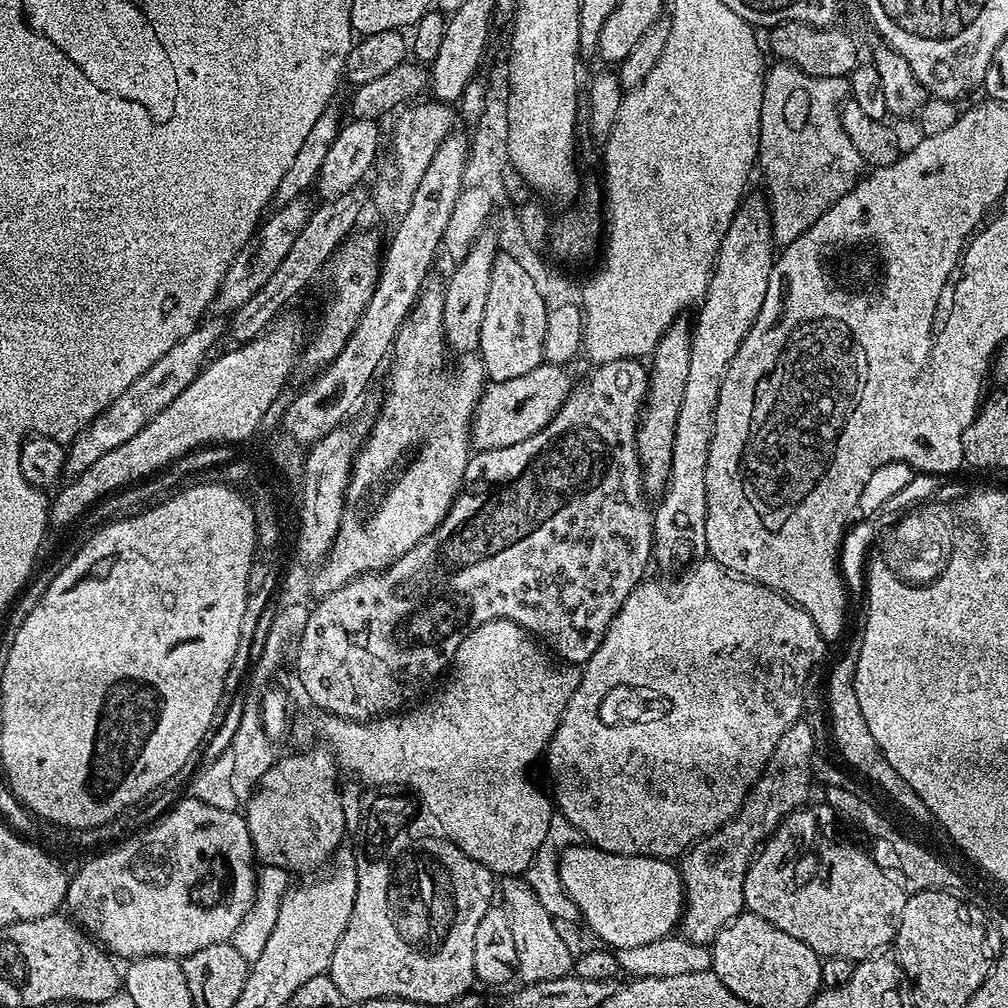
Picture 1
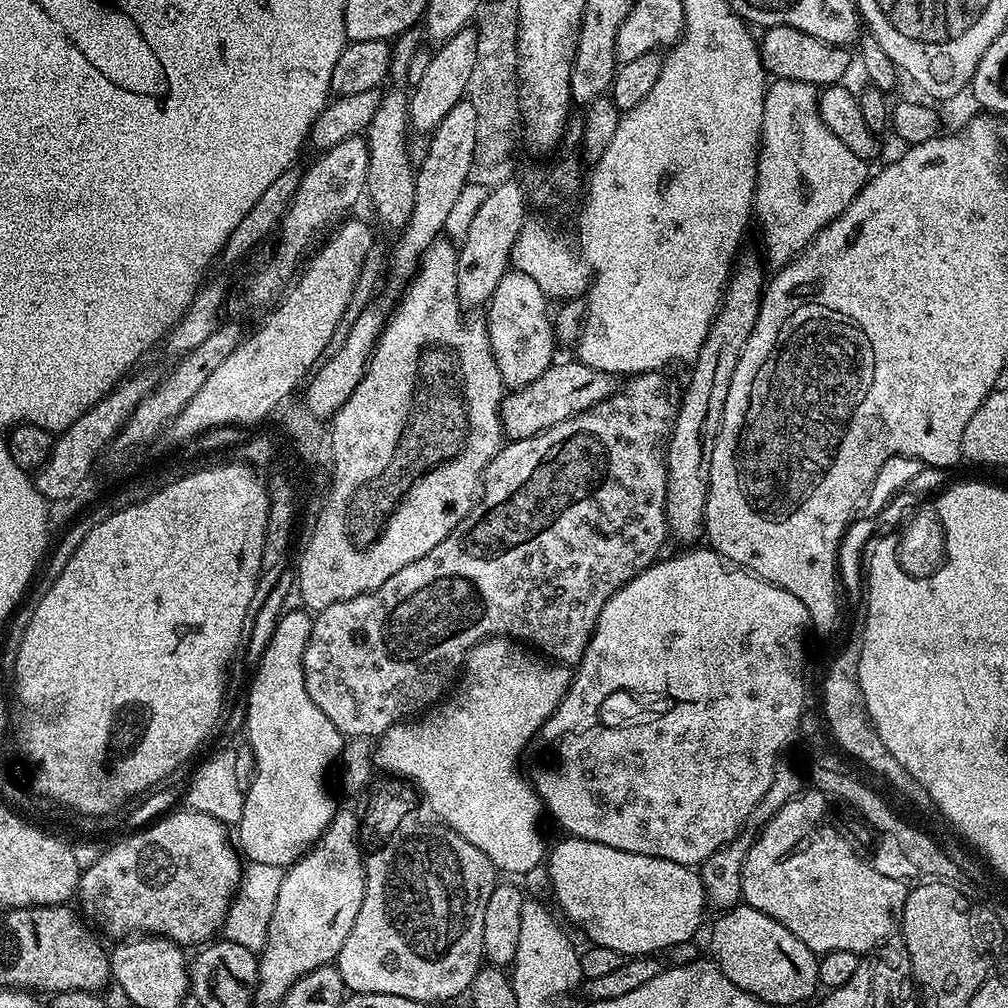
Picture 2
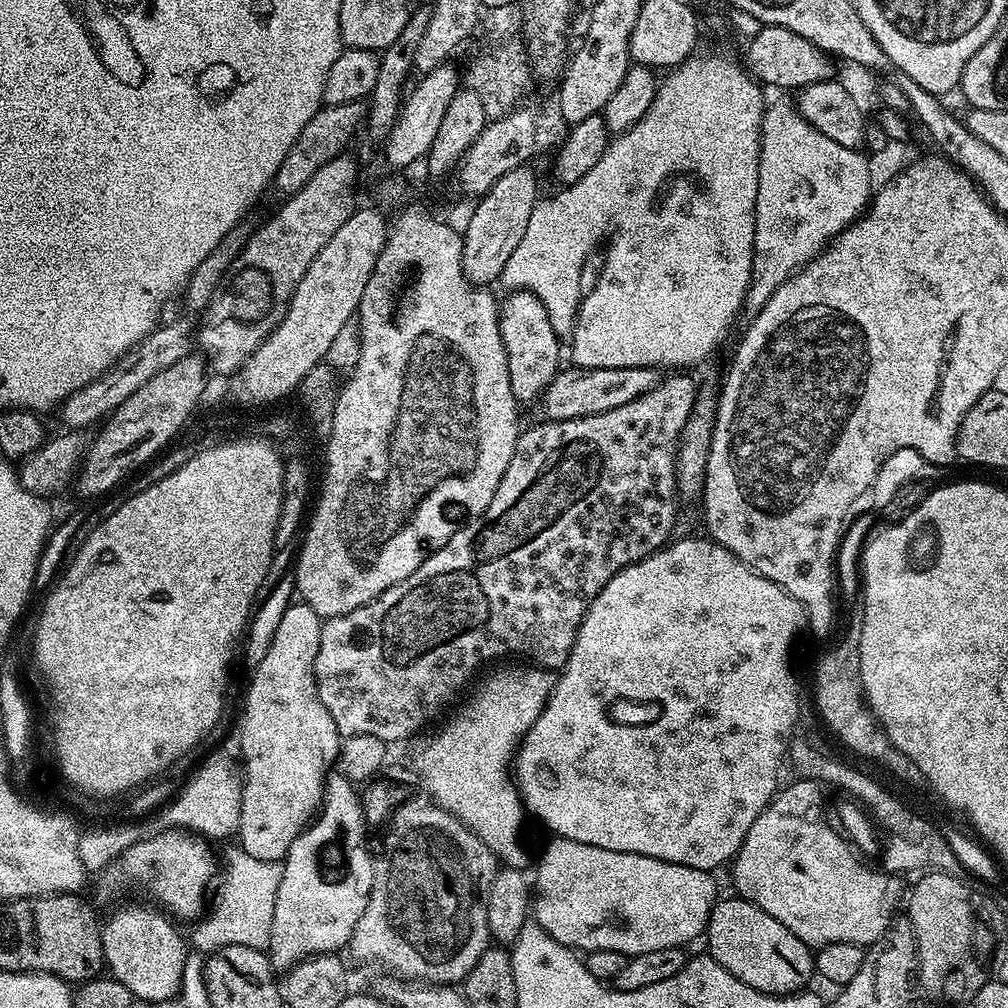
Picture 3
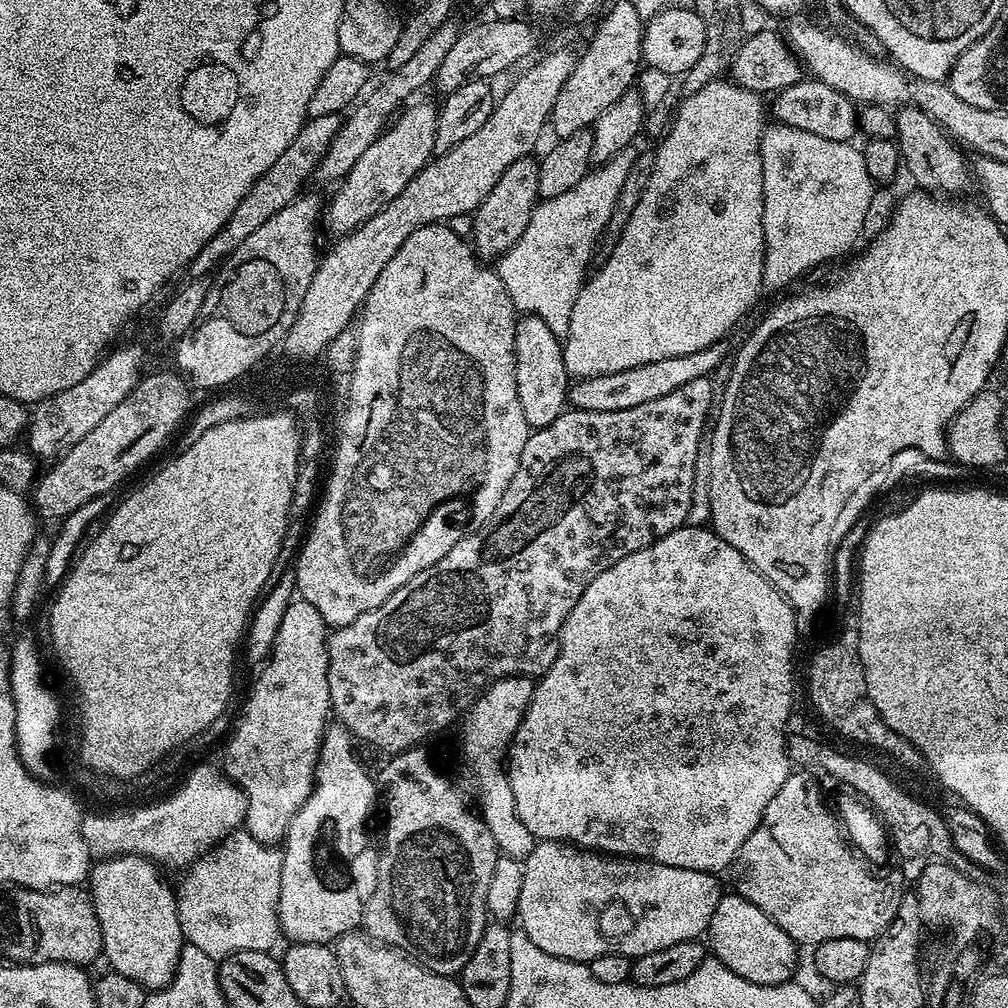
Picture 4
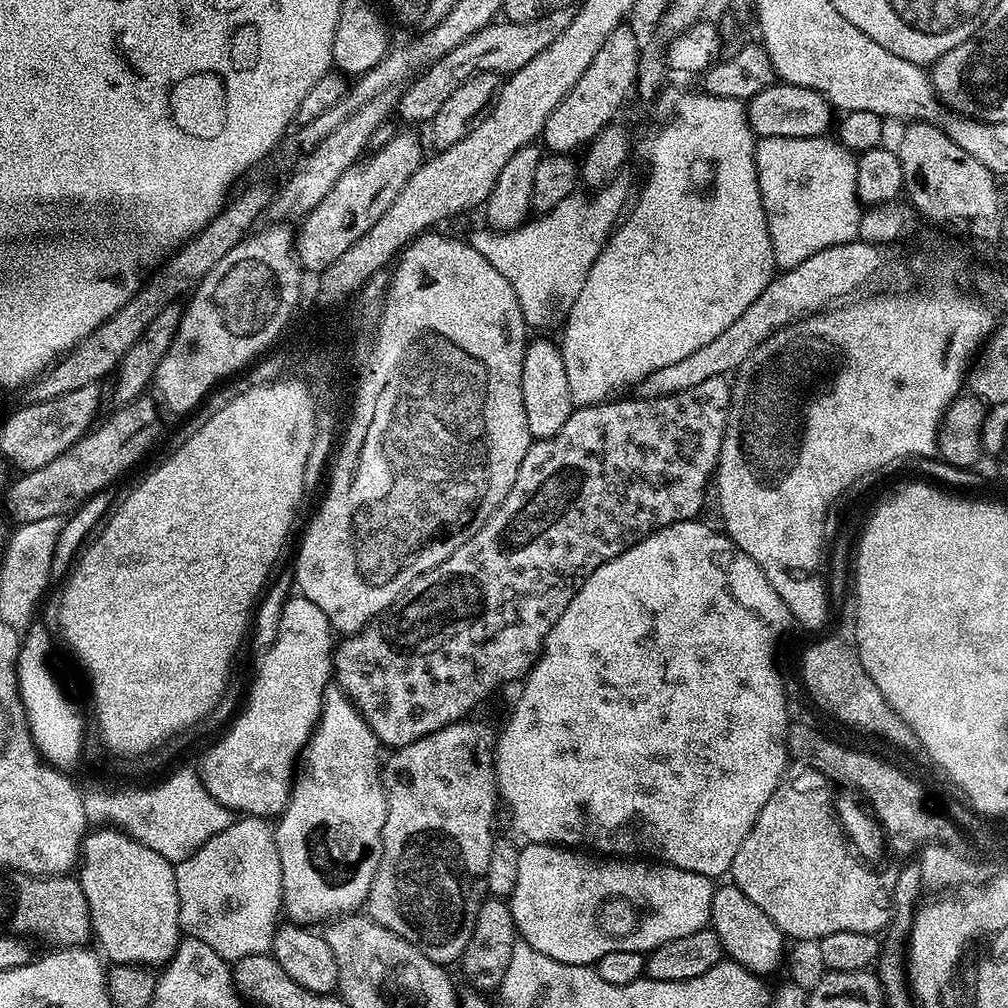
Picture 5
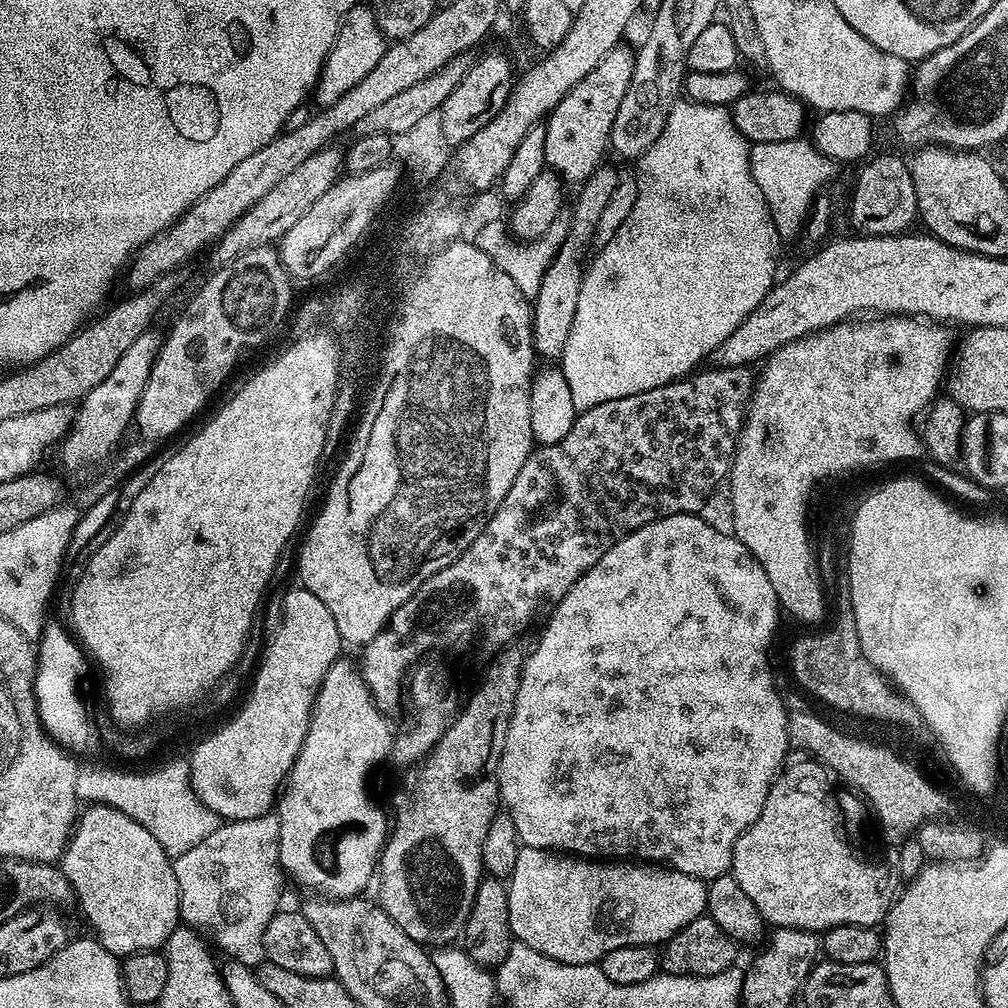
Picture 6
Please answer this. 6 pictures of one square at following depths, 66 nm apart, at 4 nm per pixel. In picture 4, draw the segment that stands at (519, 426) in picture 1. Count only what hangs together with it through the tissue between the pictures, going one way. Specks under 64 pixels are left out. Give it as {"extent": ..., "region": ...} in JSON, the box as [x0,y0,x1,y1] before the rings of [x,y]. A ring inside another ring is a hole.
{"extent":[568,342,728,412],"region":[[[721,342],[706,346],[706,350],[696,350],[694,354],[682,354],[678,358],[662,358],[662,362],[646,362],[642,366],[634,366],[630,370],[618,370],[601,376],[586,376],[577,379],[568,389],[568,404],[581,412],[605,412],[606,410],[630,410],[630,406],[642,406],[642,402],[654,402],[654,398],[662,398],[672,393],[686,382],[694,382],[694,378],[711,377],[712,371],[728,356],[727,343]]]}

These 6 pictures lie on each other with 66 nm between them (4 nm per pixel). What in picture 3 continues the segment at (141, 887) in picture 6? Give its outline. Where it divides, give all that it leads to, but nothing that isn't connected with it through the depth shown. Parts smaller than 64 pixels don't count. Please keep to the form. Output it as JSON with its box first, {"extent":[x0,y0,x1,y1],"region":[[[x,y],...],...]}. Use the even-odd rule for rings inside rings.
{"extent":[102,906,190,1003],"region":[[[140,906],[120,908],[108,921],[102,924],[102,946],[104,947],[104,962],[111,979],[122,982],[126,990],[137,1001],[146,1003],[166,1002],[178,994],[183,978],[183,967],[190,953],[190,948],[184,945],[180,932],[175,928],[173,917],[163,914],[159,909],[148,910]]]}

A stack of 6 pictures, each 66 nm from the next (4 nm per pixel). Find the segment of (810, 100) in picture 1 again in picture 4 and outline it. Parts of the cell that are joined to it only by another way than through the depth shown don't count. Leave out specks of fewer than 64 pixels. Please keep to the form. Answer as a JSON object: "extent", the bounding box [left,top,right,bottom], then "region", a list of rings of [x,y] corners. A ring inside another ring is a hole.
{"extent":[760,122,874,293],"region":[[[772,122],[765,127],[764,137],[760,140],[764,199],[762,289],[765,293],[778,292],[788,287],[803,272],[808,272],[826,260],[842,255],[843,252],[851,253],[857,247],[856,239],[863,234],[868,211],[872,208],[874,182],[866,174],[863,151],[854,145],[852,142],[830,142],[826,138],[806,134],[806,130],[794,130],[794,126],[785,124]]]}

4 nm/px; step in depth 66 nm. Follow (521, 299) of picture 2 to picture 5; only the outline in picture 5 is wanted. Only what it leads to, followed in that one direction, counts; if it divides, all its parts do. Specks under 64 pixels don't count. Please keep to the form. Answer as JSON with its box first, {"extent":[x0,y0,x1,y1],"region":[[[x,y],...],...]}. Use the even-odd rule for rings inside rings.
{"extent":[522,339,574,441],"region":[[[529,339],[528,349],[522,358],[522,406],[526,406],[526,426],[533,441],[550,438],[566,426],[574,405],[570,382],[566,378],[566,362],[557,341]]]}

